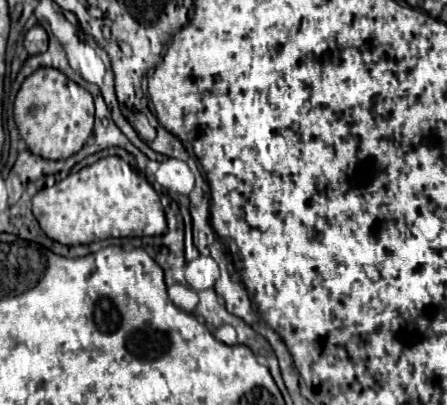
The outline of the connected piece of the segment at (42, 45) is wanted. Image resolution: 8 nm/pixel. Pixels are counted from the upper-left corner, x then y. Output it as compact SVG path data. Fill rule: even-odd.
M40 25L32 27L24 36L24 47L30 55L44 53L48 49L49 36Z

